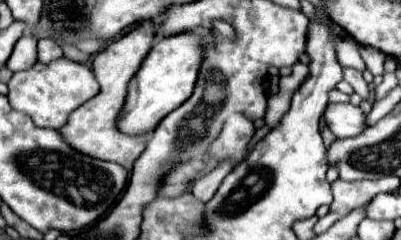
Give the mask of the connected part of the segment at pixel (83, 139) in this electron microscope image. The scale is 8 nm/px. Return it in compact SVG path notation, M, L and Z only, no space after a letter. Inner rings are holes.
M145 22L145 24L137 26L137 28L133 28L131 32L127 32L125 36L121 36L121 38L113 40L111 44L107 44L105 50L101 50L95 56L93 74L95 74L97 82L101 84L101 92L95 98L87 100L77 110L73 110L71 118L67 120L67 126L63 126L63 130L59 130L63 134L63 140L73 150L79 150L81 154L89 154L89 156L99 158L99 160L117 162L125 170L131 170L137 156L145 150L145 144L147 144L149 136L125 136L125 134L121 134L117 130L115 120L117 120L117 114L119 114L119 110L121 110L121 106L125 102L129 80L139 70L141 60L147 56L147 52L153 46L153 40L155 40L153 30L155 30L155 22Z

